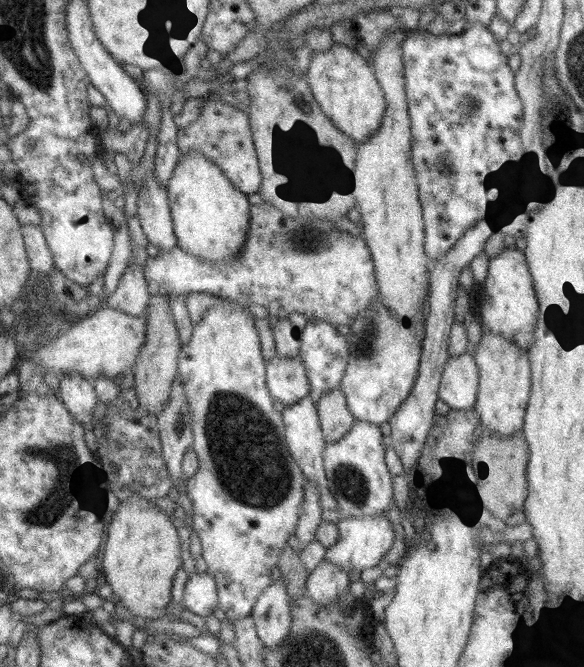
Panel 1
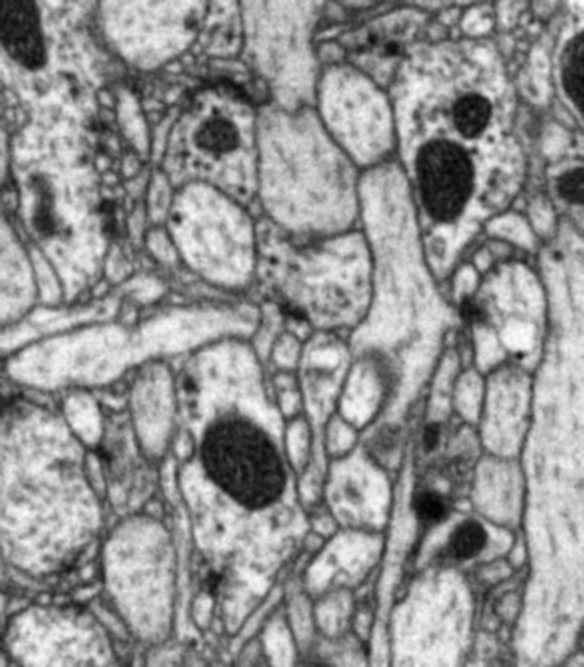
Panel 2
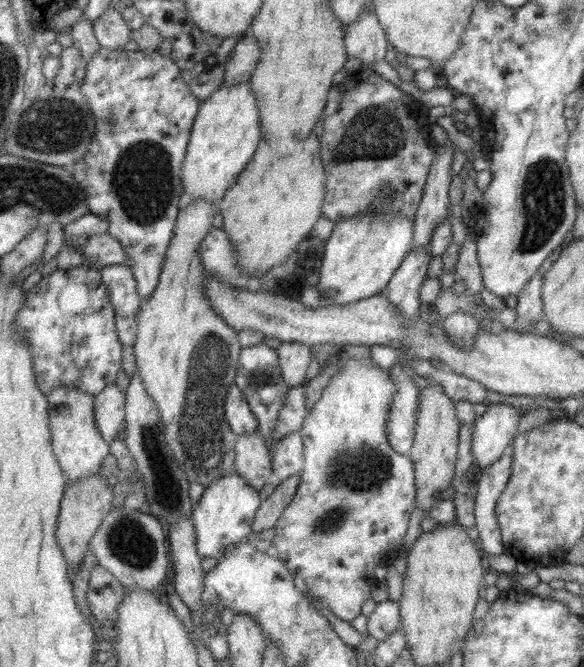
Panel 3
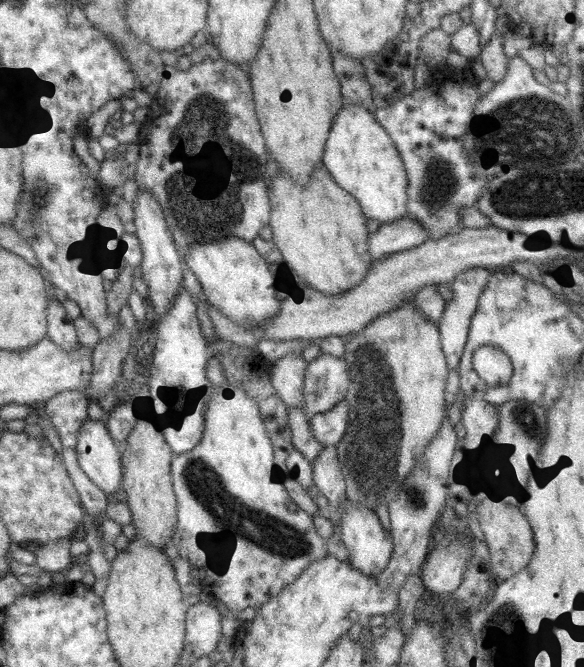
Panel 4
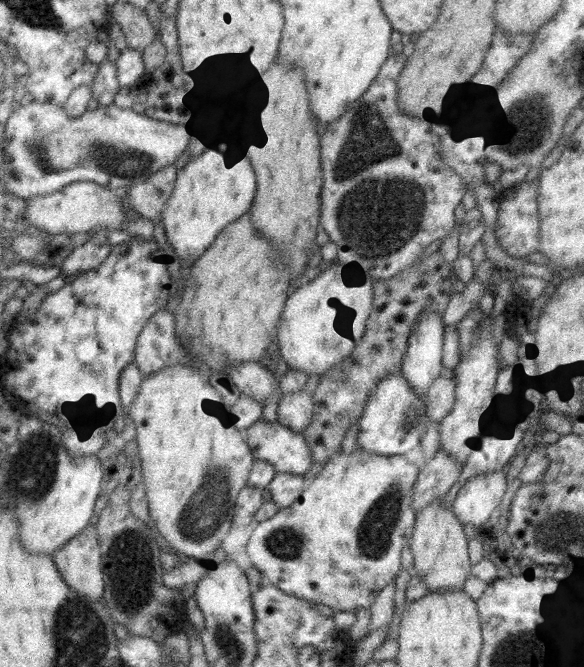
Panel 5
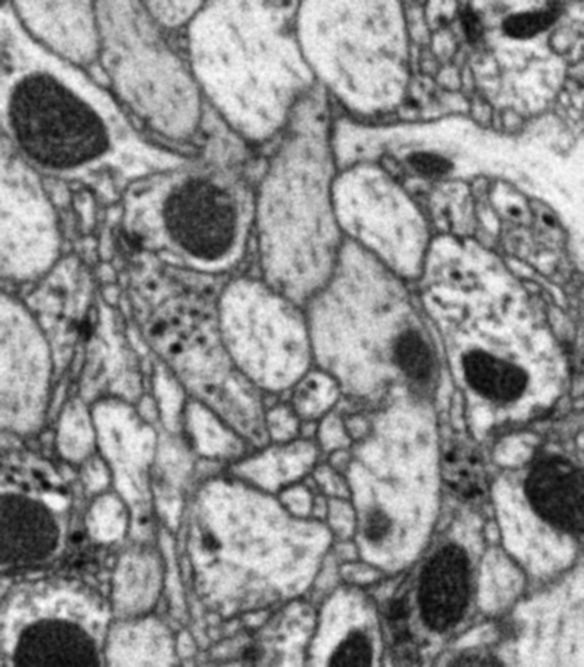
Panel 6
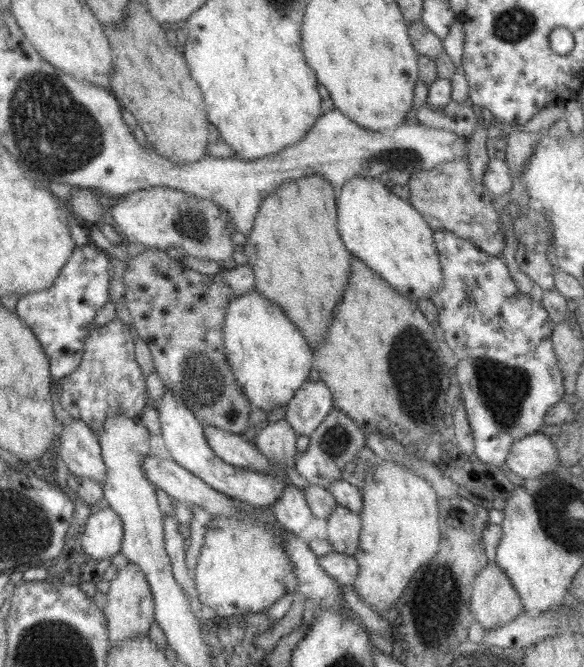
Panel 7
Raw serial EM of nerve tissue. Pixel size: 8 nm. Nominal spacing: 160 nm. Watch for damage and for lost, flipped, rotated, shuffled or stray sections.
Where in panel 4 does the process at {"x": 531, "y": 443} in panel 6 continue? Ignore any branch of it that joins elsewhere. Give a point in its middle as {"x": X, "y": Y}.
{"x": 479, "y": 420}

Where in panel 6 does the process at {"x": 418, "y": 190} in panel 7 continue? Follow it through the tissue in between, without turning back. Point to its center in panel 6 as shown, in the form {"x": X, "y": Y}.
{"x": 450, "y": 203}

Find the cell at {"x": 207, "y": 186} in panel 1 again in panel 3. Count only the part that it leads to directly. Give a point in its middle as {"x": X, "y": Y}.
{"x": 364, "y": 252}

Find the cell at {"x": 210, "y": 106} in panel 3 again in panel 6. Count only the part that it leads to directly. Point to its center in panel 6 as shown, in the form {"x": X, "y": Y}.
{"x": 370, "y": 207}

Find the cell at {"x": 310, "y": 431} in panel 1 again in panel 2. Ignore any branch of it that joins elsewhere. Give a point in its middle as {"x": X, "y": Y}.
{"x": 297, "y": 431}

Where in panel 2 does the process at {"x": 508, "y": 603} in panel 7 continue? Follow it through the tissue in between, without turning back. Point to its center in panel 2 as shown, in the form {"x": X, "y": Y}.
{"x": 497, "y": 493}

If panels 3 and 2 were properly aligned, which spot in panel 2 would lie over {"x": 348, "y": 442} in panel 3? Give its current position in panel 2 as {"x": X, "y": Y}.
{"x": 235, "y": 442}

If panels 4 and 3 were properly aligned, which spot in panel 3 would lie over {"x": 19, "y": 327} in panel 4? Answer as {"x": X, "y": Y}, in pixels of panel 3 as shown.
{"x": 564, "y": 327}

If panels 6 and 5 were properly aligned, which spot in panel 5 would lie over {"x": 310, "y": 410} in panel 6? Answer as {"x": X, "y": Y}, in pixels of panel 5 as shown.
{"x": 273, "y": 410}

